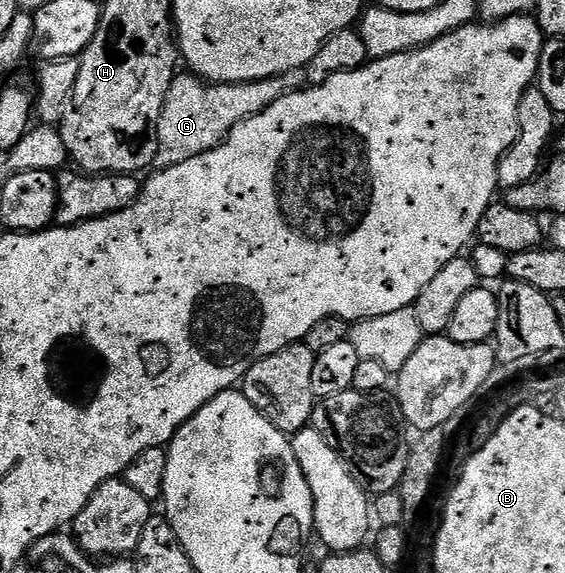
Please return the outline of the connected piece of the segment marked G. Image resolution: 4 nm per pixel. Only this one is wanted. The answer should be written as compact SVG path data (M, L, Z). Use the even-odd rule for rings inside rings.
M292 69L279 74L278 77L238 82L235 85L219 85L203 81L202 78L193 75L185 76L175 76L174 82L168 87L168 95L164 99L164 111L160 115L158 124L158 154L154 160L154 165L158 169L167 169L176 163L184 163L184 159L192 159L204 151L215 149L221 141L226 139L226 136L232 131L232 127L239 125L244 118L264 111L264 107L276 103L276 99L289 93L295 93L296 90L307 84L305 69Z

